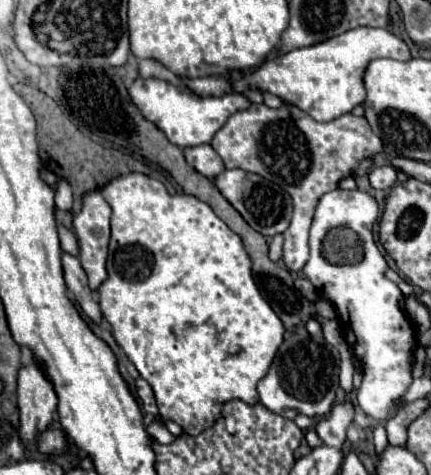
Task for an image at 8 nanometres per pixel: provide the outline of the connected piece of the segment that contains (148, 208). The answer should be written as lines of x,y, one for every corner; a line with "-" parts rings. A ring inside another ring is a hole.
128,174
122,178
114,178
110,184
106,184
106,188
102,188
102,196
112,208
112,238
110,238
110,252
108,252
108,262
106,262
108,278
98,288
100,310
112,326
112,336
114,336
116,344
124,350
124,354
136,366
140,376
152,386
160,416
180,424
188,436
198,436
200,432
204,432
206,428
210,428
216,422
216,418
220,416
220,408
226,400
240,398
248,404
256,404
258,402
256,384
262,376
266,376
266,372
272,364
272,358
282,344
284,326
282,326
282,320
278,320
276,312
270,308
270,304
266,304
266,300
258,292
258,286
254,284
252,260
244,250
242,238
238,234
234,234
214,214
214,210
206,202
202,202
190,194
172,196
172,194
168,194
168,190
164,188
162,182
158,182
150,176
144,176
144,174

